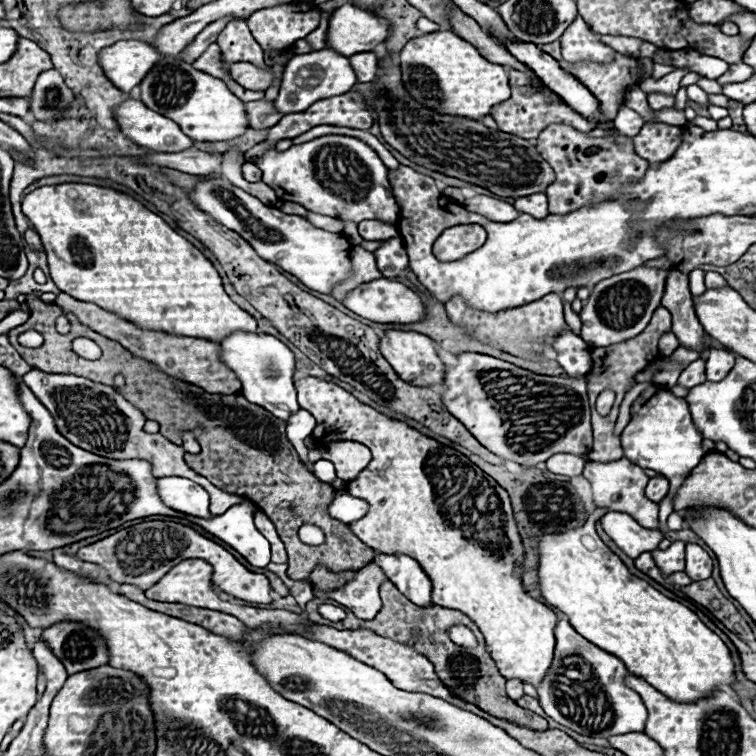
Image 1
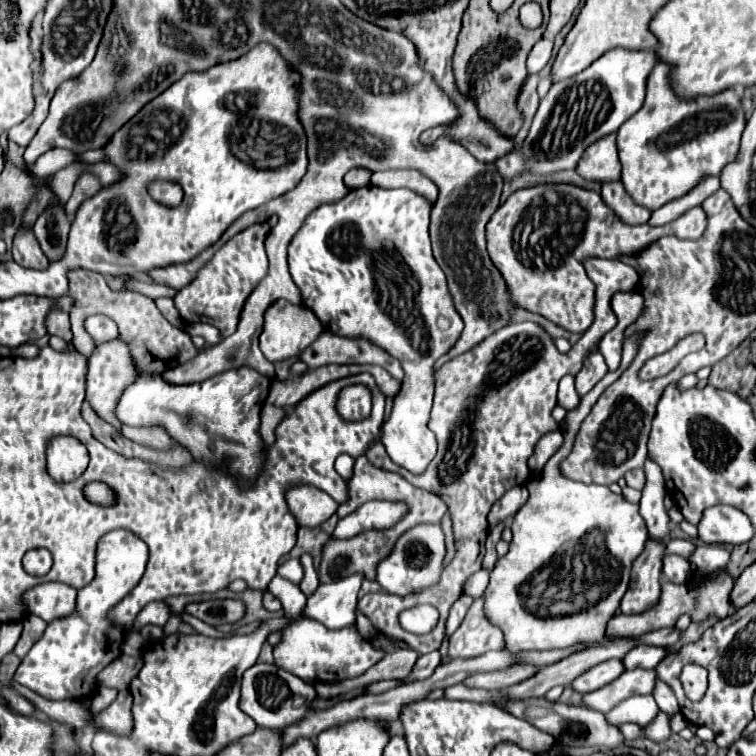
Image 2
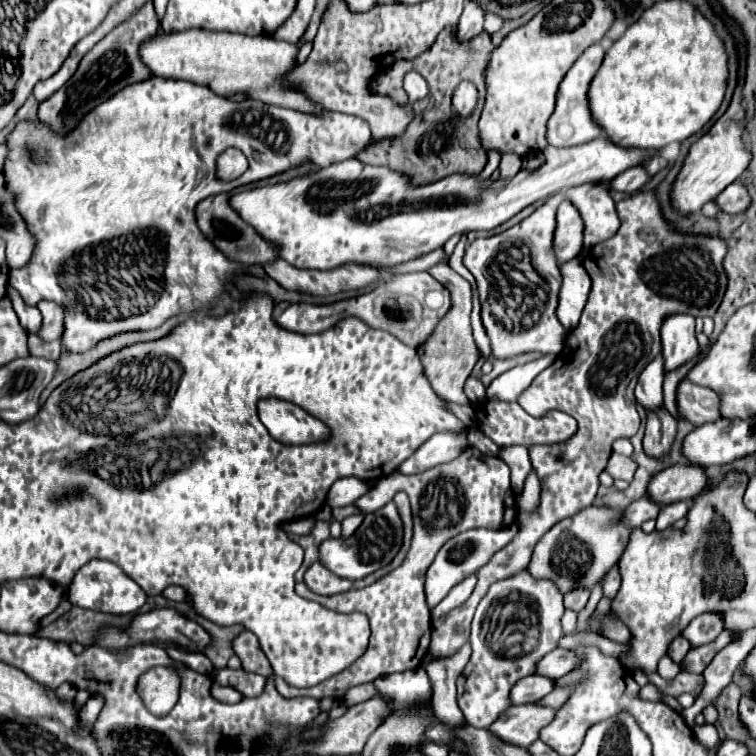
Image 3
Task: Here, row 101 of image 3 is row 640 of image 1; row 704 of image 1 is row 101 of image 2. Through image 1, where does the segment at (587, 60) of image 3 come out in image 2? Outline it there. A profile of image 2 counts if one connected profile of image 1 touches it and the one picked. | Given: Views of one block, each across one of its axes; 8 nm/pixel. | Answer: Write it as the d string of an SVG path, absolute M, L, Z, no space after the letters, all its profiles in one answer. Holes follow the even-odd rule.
M614 48L580 74L556 82L540 102L524 150L510 152L506 158L496 162L500 174L508 180L524 170L550 174L576 168L580 156L592 142L616 132L632 114L642 108L646 80L656 62L658 56L654 50Z

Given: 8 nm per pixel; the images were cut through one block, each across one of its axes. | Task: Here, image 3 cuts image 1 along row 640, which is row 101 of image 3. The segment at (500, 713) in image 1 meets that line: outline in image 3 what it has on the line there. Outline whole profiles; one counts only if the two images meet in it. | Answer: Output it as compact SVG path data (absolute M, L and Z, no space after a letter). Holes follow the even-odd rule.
M446 26L430 50L426 50L424 54L420 54L414 60L396 62L394 66L386 68L374 80L374 90L378 90L382 94L390 94L398 104L408 104L408 94L404 92L402 82L410 70L416 70L416 72L424 74L424 78L428 80L430 94L424 100L414 102L416 116L414 116L414 122L406 128L406 134L402 138L398 138L394 142L390 142L390 140L374 142L374 146L370 146L370 150L366 150L366 154L362 154L362 158L358 158L358 160L366 162L366 164L374 164L374 166L388 166L392 170L408 174L408 176L412 176L414 184L418 184L418 186L442 180L456 172L480 174L484 170L486 150L478 136L478 118L480 118L484 98L486 98L484 74L486 74L488 56L492 54L490 50L494 50L494 44L486 32L480 32L476 38L472 38L468 42L460 42L456 32L458 32L456 26ZM462 80L470 80L480 88L480 100L474 108L474 114L470 114L470 116L458 116L452 108L452 94L454 94L458 82L462 82Z

